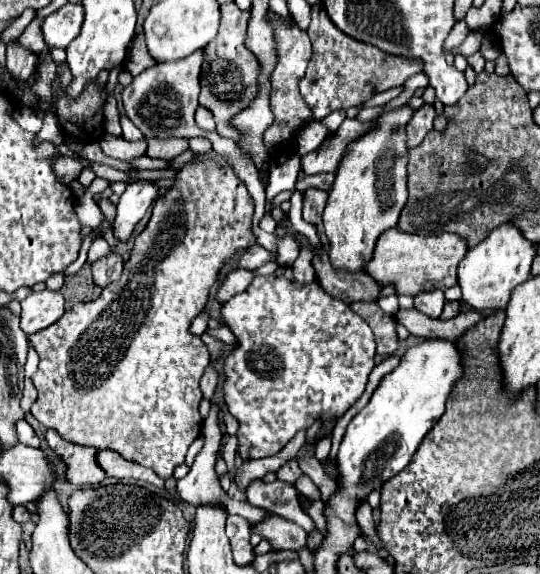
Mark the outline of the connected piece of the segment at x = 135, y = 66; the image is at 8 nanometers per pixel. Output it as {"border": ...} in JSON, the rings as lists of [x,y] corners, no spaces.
{"border":[[[136,35],[130,43],[130,49],[128,49],[128,61],[126,61],[126,69],[132,73],[132,75],[138,75],[142,69],[150,67],[150,65],[156,65],[158,61],[148,53],[146,49],[146,39],[144,35]]]}

